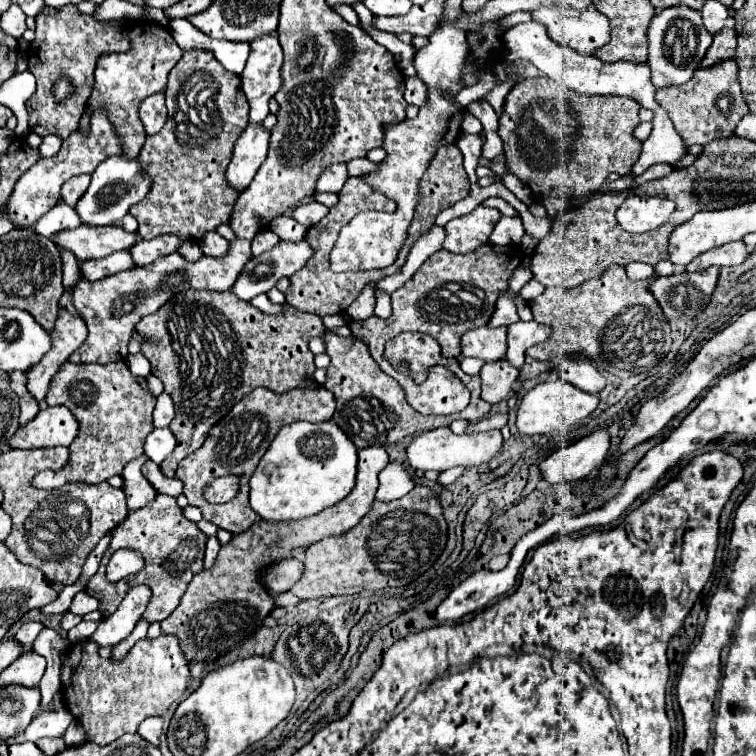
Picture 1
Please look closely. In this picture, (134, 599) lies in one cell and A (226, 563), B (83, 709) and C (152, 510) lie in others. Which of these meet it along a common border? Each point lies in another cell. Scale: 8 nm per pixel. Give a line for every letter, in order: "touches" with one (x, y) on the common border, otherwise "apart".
A: apart
B: touches (94, 642)
C: touches (127, 594)

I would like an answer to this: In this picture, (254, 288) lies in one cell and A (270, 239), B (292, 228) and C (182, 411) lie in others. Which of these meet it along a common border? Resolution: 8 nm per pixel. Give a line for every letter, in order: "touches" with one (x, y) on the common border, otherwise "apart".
A: touches (267, 250)
B: touches (292, 240)
C: touches (239, 297)

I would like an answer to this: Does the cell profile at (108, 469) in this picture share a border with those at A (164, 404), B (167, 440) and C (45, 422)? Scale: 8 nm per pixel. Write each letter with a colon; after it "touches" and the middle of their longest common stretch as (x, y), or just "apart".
A: touches (152, 412)
B: touches (145, 440)
C: touches (72, 414)

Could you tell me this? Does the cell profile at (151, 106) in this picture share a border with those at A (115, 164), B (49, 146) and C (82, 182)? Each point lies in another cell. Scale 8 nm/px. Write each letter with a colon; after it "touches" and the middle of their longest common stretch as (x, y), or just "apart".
A: apart
B: apart
C: apart

